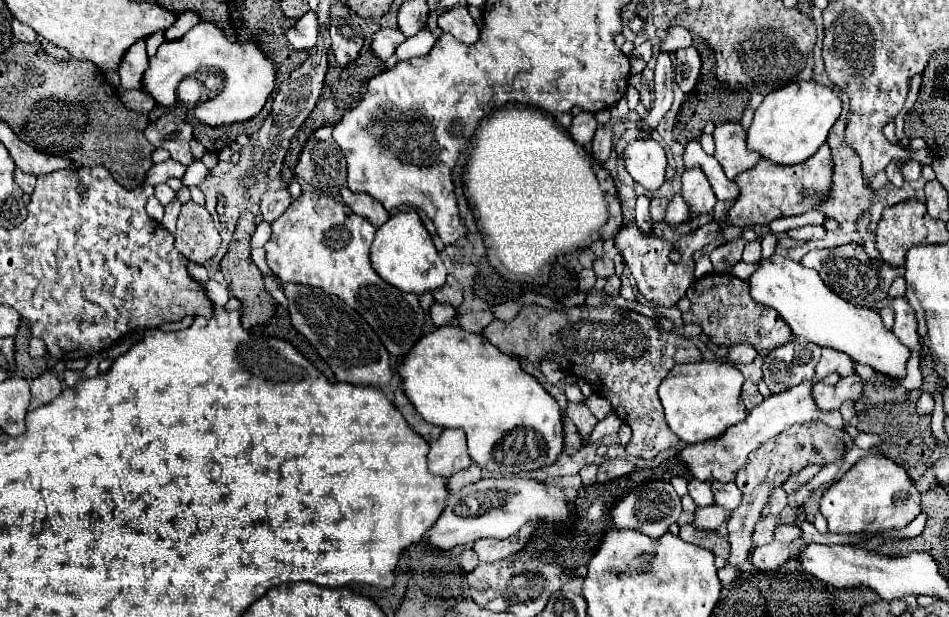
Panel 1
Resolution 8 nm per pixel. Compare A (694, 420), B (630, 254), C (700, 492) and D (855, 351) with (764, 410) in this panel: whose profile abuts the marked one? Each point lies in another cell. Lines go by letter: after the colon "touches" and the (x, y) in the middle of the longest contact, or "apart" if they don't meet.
A: touches (722, 434)
B: apart
C: touches (702, 480)
D: touches (841, 353)

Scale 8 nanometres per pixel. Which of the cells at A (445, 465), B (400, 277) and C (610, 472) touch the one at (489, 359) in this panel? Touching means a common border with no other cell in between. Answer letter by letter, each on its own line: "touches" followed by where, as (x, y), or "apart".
A: touches (465, 439)
B: apart
C: apart

